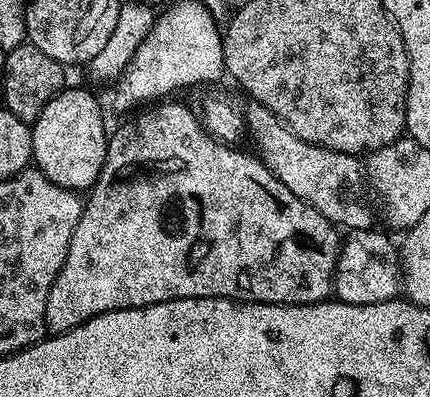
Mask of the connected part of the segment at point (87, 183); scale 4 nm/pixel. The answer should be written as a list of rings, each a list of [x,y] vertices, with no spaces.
[[[75,86],[60,90],[45,108],[41,116],[31,126],[34,165],[53,184],[76,192],[90,191],[99,178],[107,155],[109,130],[103,127],[103,110],[99,102],[87,90]]]

